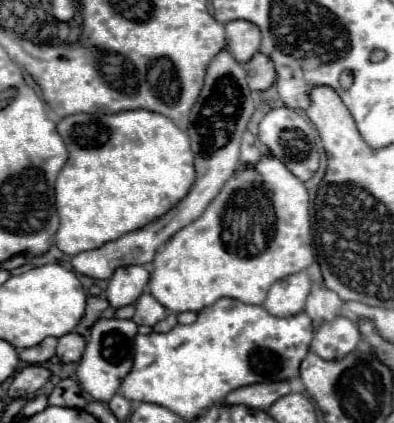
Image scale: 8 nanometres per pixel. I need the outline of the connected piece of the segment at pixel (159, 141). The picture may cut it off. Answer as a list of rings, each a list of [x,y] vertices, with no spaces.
[[[129,110],[109,116],[73,114],[57,124],[69,148],[69,160],[55,182],[61,218],[55,244],[75,256],[139,230],[175,208],[195,180],[189,136],[167,116]]]

